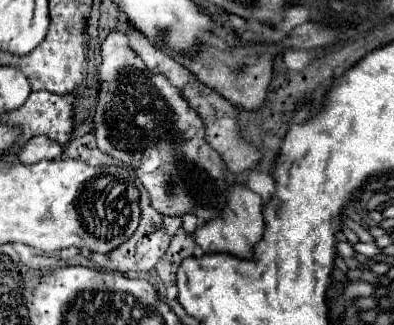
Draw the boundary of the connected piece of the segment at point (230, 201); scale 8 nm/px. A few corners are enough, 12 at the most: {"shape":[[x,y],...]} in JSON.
{"shape":[[243,184],[227,190],[223,216],[195,230],[205,254],[253,256],[263,200]]}

